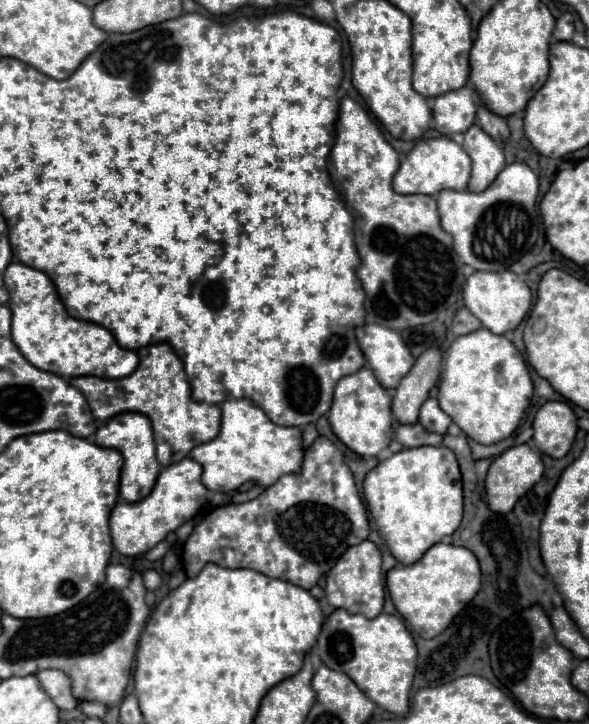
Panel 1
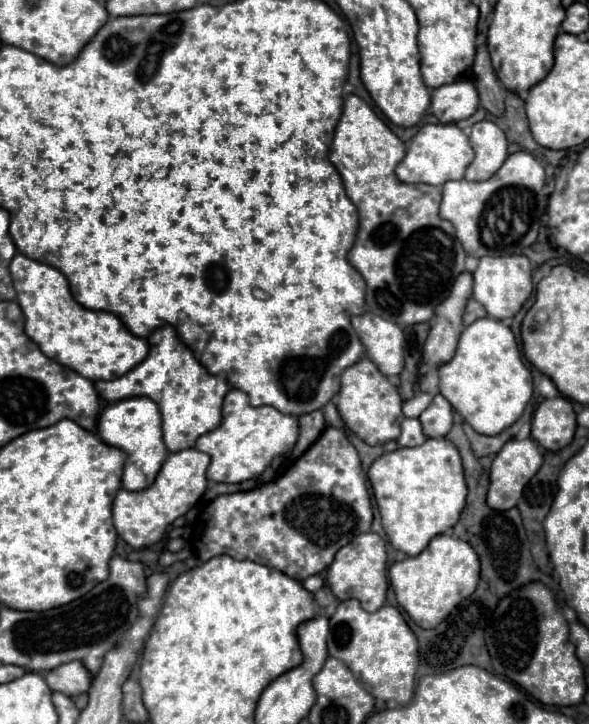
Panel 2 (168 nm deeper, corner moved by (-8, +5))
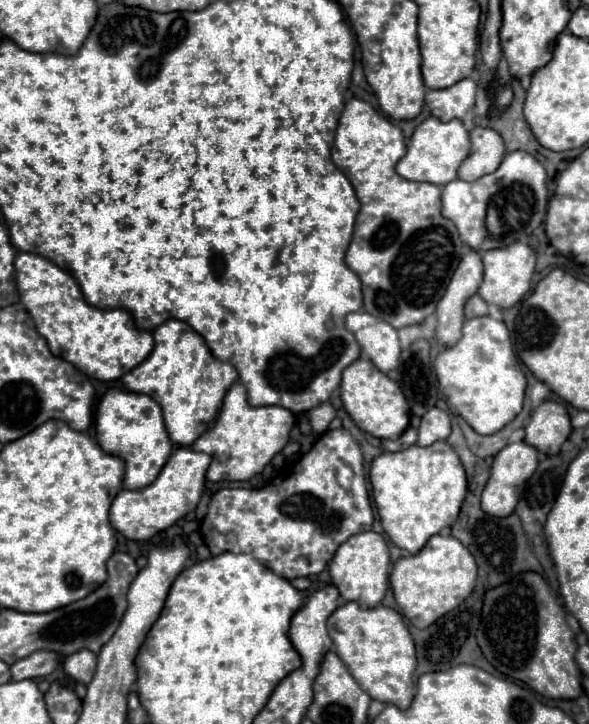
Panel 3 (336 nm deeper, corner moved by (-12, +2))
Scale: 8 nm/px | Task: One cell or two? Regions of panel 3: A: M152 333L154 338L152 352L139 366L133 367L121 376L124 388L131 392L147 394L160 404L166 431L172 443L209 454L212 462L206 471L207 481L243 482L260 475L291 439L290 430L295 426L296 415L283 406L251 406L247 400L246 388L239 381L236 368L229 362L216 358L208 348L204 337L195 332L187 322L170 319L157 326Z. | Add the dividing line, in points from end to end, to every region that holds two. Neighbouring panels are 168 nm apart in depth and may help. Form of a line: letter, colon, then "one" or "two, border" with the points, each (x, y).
A: two, border (238, 381), (235, 381), (223, 395), (222, 403), (213, 424), (191, 446)

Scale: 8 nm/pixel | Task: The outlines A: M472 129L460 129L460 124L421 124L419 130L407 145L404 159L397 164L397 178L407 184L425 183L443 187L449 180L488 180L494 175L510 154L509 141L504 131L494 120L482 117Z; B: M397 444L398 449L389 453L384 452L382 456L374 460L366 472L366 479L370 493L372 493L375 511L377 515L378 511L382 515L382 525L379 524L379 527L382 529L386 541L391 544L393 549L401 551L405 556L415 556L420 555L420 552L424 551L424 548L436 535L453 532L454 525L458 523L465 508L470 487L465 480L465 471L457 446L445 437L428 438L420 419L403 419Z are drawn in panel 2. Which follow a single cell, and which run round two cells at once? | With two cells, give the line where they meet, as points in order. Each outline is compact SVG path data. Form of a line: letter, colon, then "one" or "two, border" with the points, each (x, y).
A: two, border (467, 131), (474, 156), (465, 169), (465, 178)
B: two, border (429, 438), (418, 445), (401, 446), (399, 448)

